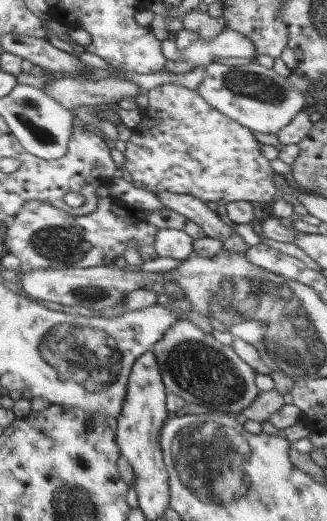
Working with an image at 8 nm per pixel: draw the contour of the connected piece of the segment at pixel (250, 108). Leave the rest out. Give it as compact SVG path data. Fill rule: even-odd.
M213 61L205 67L204 78L195 90L212 108L251 132L277 135L310 102L288 82L288 76L281 76L260 63L228 66Z

